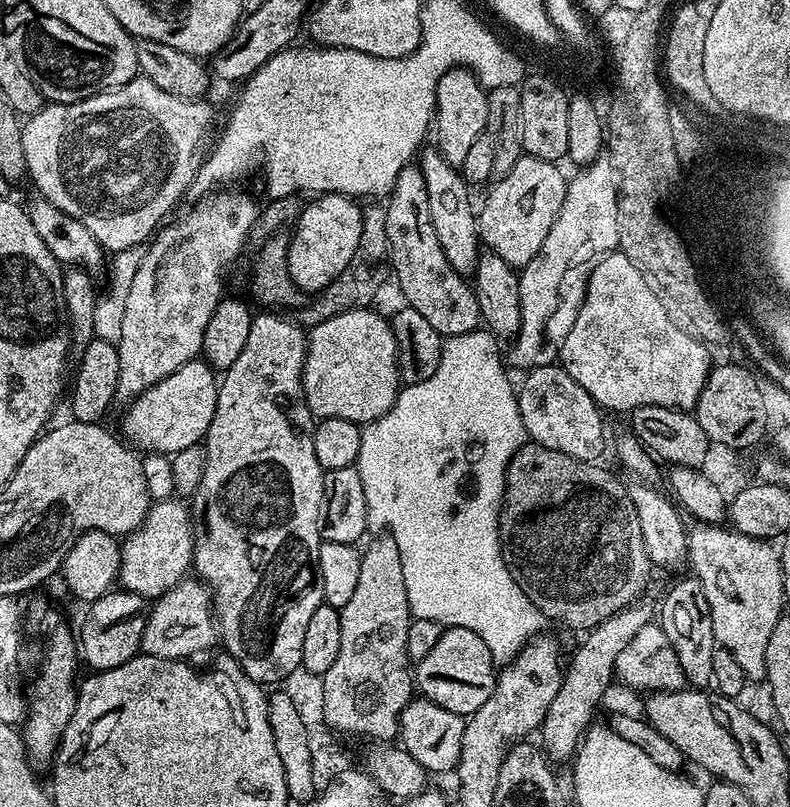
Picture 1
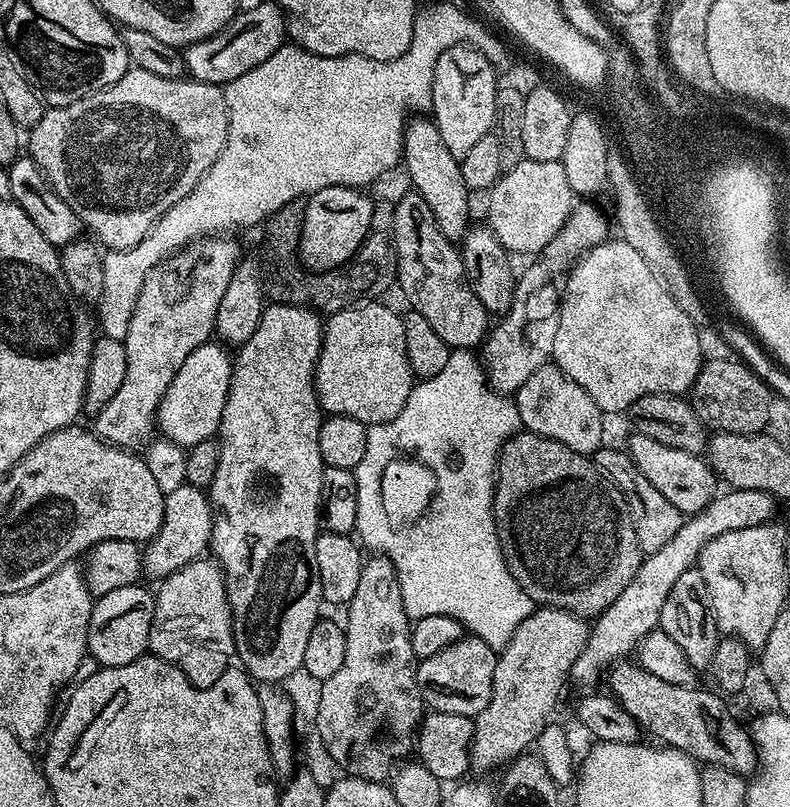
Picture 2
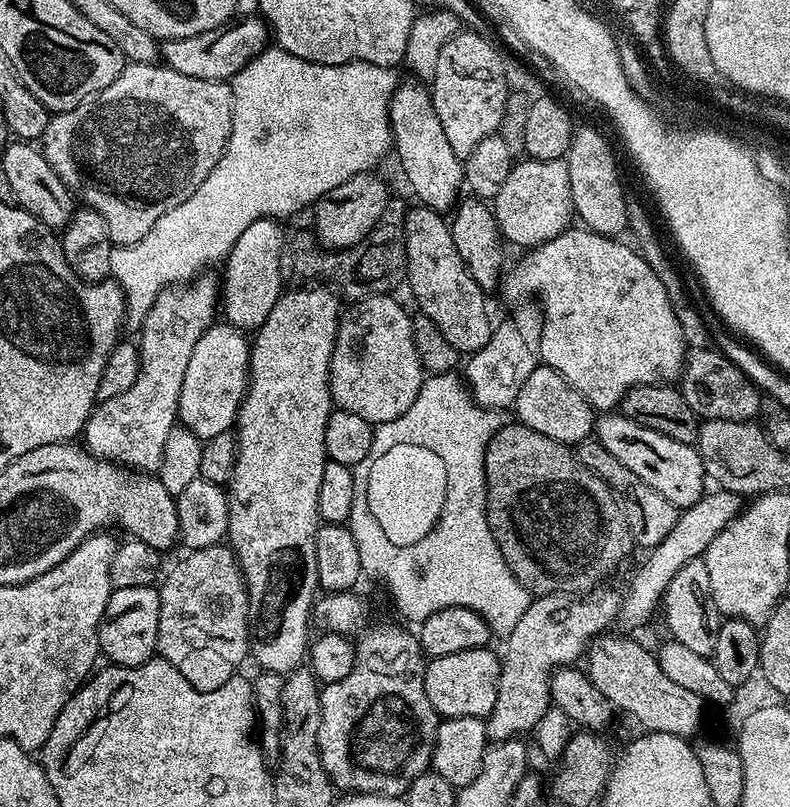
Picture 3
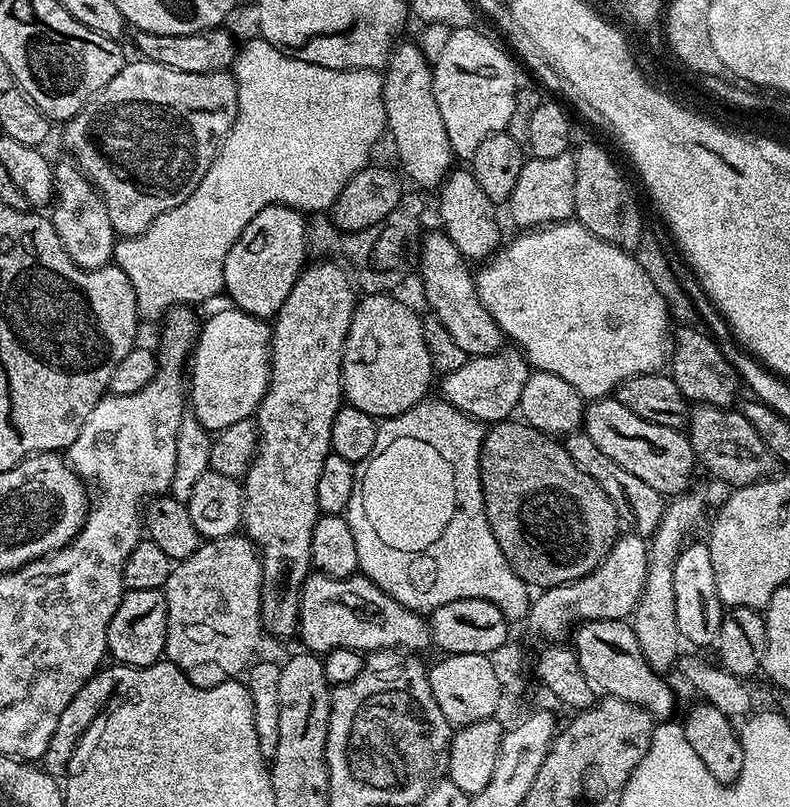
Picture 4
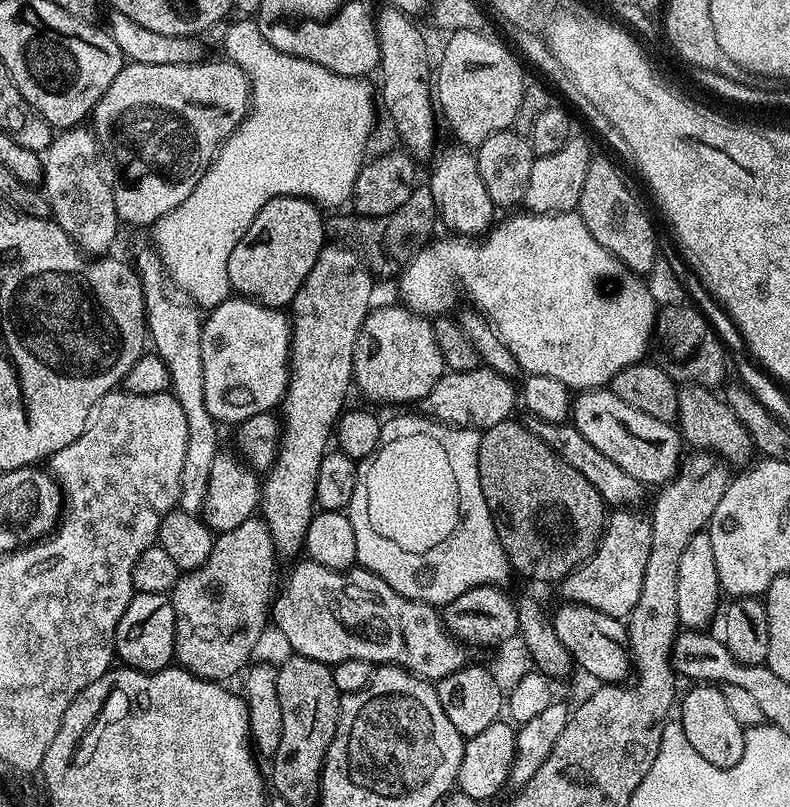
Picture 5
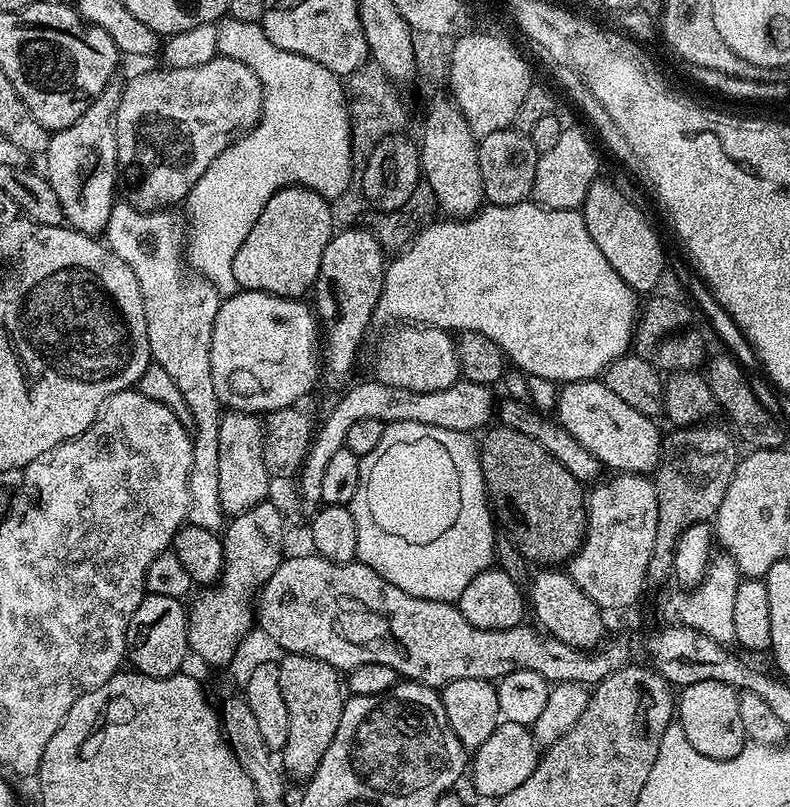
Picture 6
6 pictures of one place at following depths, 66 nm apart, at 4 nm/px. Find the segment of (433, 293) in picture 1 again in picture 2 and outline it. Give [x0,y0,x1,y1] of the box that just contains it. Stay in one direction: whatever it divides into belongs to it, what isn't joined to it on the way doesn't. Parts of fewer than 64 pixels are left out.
[390,192,490,349]

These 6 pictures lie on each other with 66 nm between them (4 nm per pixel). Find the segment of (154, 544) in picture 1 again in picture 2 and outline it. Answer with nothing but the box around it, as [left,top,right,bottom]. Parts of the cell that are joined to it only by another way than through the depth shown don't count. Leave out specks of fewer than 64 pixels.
[142,482,213,582]

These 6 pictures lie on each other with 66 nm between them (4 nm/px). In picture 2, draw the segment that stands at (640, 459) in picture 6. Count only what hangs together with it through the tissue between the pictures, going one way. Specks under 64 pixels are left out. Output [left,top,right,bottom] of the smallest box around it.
[626,434,718,514]

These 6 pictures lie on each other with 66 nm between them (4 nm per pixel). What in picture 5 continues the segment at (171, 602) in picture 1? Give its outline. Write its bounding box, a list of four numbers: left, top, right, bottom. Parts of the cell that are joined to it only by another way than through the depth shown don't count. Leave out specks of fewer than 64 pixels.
[170,518,278,682]

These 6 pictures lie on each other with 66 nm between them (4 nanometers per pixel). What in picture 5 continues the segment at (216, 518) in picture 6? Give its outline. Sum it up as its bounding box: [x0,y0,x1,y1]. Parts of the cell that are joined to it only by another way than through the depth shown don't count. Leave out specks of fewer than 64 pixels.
[134,250,222,516]

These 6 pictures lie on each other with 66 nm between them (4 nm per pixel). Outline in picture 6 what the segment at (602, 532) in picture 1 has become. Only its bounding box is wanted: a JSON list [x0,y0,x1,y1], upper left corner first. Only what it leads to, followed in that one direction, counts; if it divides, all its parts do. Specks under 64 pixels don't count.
[478,427,588,565]

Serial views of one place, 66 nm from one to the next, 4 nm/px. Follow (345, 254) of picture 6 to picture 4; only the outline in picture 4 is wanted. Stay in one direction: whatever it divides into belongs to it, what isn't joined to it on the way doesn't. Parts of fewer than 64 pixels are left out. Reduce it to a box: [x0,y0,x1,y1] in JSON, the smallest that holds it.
[242,263,358,636]

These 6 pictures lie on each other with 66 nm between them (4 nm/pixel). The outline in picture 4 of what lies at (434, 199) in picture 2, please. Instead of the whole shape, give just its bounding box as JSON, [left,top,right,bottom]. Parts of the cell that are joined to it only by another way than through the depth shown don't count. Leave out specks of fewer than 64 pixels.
[383,43,454,189]

